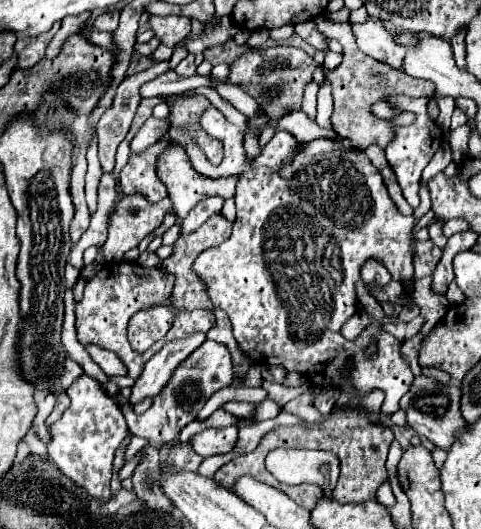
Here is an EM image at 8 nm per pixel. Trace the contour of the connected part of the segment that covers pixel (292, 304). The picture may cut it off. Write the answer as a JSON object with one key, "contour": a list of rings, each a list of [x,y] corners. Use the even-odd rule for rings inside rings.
{"contour":[[[211,106],[204,111],[199,124],[211,137],[219,139],[225,145],[225,159],[221,165],[213,167],[199,151],[193,137],[185,129],[175,127],[169,131],[169,139],[159,139],[143,153],[129,155],[127,165],[119,173],[123,191],[127,195],[143,195],[151,203],[157,203],[167,197],[167,189],[157,175],[157,159],[169,147],[169,143],[175,143],[185,149],[191,167],[197,173],[211,177],[211,171],[219,171],[221,177],[237,177],[237,221],[233,227],[233,235],[219,247],[205,251],[193,267],[195,273],[207,283],[211,303],[221,307],[229,315],[233,323],[233,337],[237,339],[241,351],[249,357],[263,359],[267,365],[281,365],[287,371],[307,375],[313,385],[325,385],[327,381],[341,389],[345,383],[345,375],[341,373],[355,373],[347,375],[351,387],[355,389],[355,395],[369,395],[371,391],[381,389],[385,393],[383,413],[397,413],[399,399],[403,397],[403,393],[407,393],[413,381],[409,363],[400,352],[403,342],[383,332],[377,321],[371,321],[355,341],[347,341],[341,335],[341,325],[357,309],[355,281],[359,279],[359,269],[367,259],[381,261],[395,281],[409,281],[413,277],[411,255],[407,255],[413,217],[399,215],[397,207],[387,195],[381,173],[371,165],[363,151],[345,149],[331,139],[317,139],[313,143],[303,145],[301,151],[297,151],[291,159],[291,141],[295,141],[295,137],[287,131],[277,131],[271,141],[261,149],[259,157],[249,161],[243,147],[243,133],[237,125],[231,125],[215,107]],[[372,342],[377,346],[376,357],[369,357],[367,352]]]}

